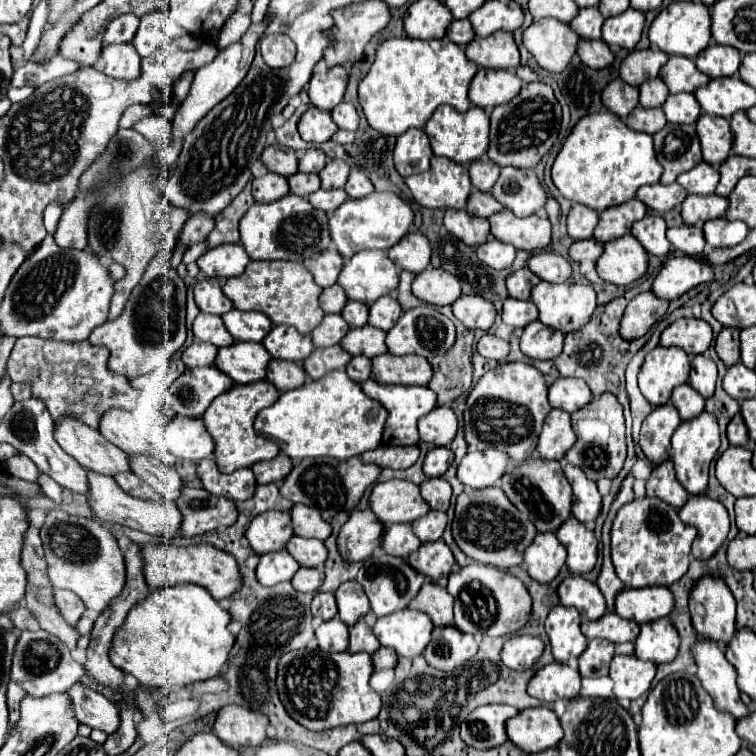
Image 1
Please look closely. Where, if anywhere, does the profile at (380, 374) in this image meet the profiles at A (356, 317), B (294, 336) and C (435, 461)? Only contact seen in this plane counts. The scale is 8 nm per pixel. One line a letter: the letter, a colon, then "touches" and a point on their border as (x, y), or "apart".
A: apart
B: apart
C: apart

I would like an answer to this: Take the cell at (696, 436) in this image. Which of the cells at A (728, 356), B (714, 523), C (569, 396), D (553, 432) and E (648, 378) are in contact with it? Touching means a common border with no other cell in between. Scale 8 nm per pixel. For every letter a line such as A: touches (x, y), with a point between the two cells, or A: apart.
A: apart
B: touches (697, 494)
C: apart
D: apart
E: apart

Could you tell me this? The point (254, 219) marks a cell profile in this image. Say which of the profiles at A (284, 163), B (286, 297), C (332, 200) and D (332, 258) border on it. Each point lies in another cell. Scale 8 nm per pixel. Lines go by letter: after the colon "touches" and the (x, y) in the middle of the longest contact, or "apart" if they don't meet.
A: apart
B: touches (278, 259)
C: touches (317, 208)
D: touches (318, 253)

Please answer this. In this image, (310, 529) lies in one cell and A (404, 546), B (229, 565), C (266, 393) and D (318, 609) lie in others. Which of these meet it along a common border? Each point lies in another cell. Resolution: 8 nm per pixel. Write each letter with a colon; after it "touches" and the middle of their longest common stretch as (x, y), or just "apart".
A: apart
B: apart
C: apart
D: apart

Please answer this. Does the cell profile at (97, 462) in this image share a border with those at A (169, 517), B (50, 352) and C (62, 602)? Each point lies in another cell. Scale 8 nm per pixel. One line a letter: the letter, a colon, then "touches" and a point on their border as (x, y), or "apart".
A: touches (100, 473)
B: touches (79, 421)
C: apart

